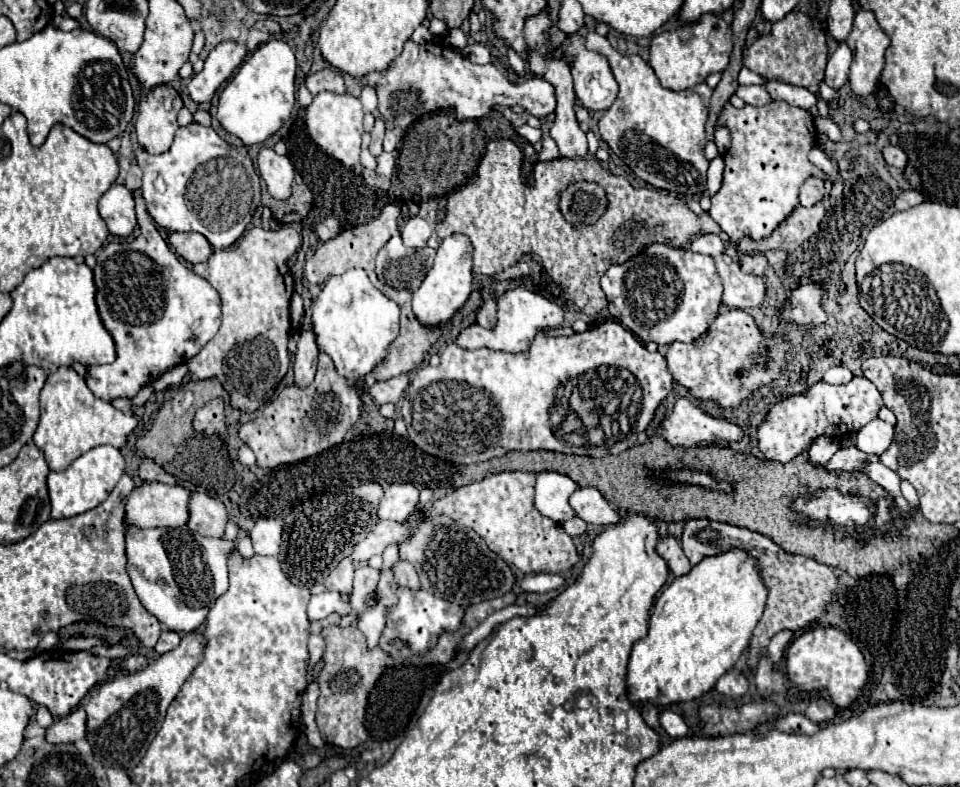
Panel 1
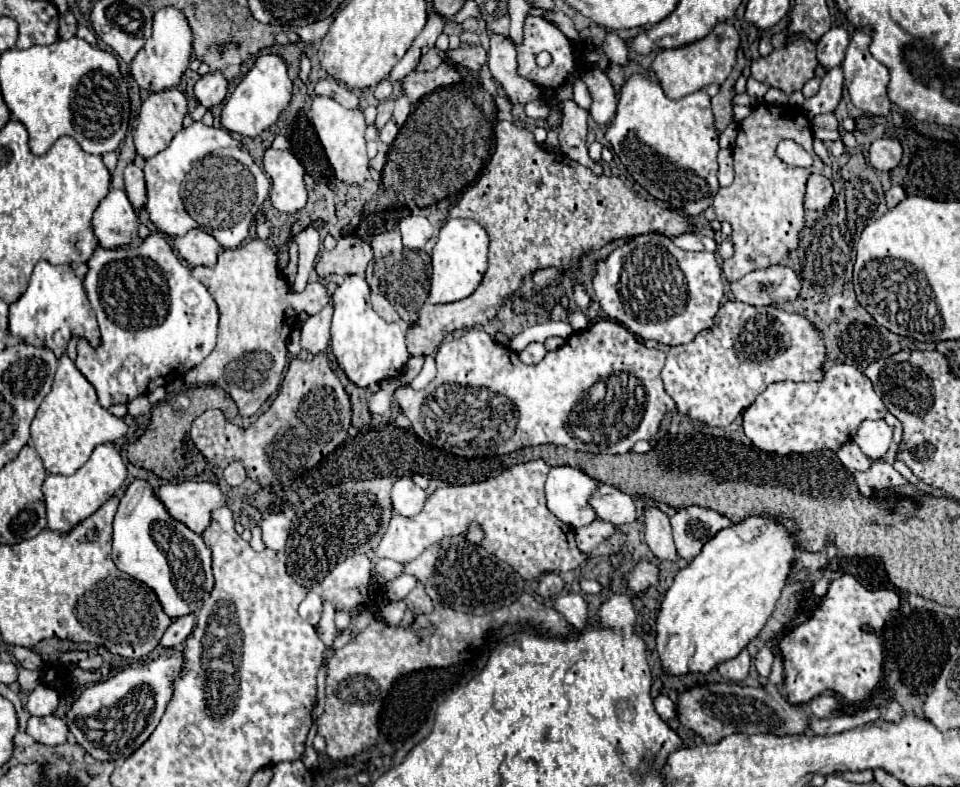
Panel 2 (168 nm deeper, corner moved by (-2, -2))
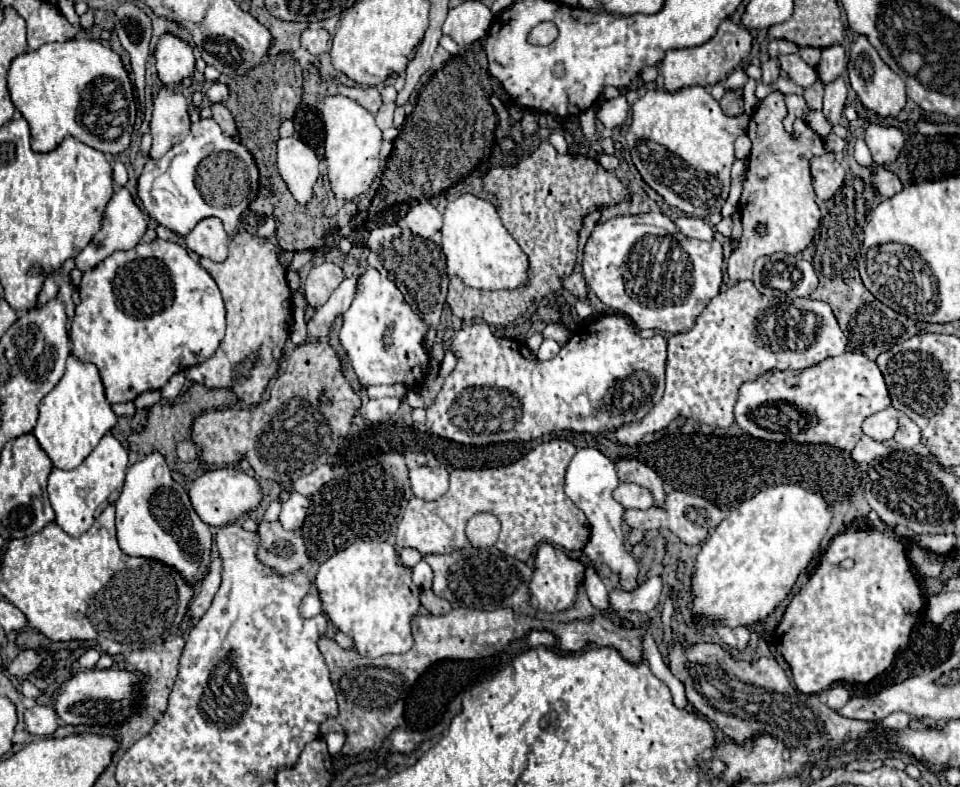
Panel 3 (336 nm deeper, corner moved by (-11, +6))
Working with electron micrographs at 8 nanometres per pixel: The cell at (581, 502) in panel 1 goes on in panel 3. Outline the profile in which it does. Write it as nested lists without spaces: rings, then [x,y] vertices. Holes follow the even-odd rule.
[[[619,484],[615,490],[615,498],[623,504],[623,508],[641,508],[647,510],[653,506],[653,496],[647,488],[639,484]]]

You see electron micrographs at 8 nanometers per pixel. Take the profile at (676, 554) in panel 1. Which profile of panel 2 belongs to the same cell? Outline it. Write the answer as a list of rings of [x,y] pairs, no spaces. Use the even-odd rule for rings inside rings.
[[[652,506],[646,508],[644,512],[644,526],[646,526],[646,544],[650,546],[654,556],[660,560],[676,562],[680,556],[674,548],[670,518],[662,510]]]

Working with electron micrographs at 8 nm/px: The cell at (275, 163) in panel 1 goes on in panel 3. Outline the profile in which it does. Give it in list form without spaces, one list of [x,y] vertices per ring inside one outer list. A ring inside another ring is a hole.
[[[297,136],[281,138],[277,142],[279,172],[297,202],[307,204],[311,200],[313,184],[321,174],[319,164],[321,162],[315,156],[315,152],[307,148]]]

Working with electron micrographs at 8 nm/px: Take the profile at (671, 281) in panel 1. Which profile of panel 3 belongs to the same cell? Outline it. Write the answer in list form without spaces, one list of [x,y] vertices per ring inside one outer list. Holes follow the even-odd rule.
[[[655,212],[615,216],[607,222],[597,222],[583,250],[583,274],[595,296],[615,312],[629,316],[639,330],[653,328],[667,334],[691,330],[709,300],[719,294],[723,282],[721,266],[723,246],[719,240],[703,242],[685,238],[667,216]]]

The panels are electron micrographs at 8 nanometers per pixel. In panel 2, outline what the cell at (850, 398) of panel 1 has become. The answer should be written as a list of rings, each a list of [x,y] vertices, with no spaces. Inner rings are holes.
[[[838,364],[826,370],[822,382],[776,382],[770,384],[744,412],[744,434],[756,448],[778,456],[808,454],[818,450],[838,450],[854,438],[864,420],[888,414],[872,382],[854,366]]]

